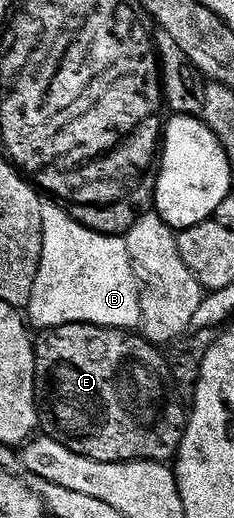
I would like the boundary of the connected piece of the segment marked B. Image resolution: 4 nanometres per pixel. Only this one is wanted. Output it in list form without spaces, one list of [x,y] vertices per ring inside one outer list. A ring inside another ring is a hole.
[[[49,210],[45,214],[44,248],[40,269],[36,274],[32,300],[26,308],[27,318],[33,328],[41,327],[44,333],[51,333],[57,327],[65,327],[71,323],[89,323],[99,327],[136,329],[141,326],[143,320],[141,296],[142,284],[133,263],[131,249],[128,248],[124,237],[103,235],[90,230],[89,227],[83,227],[67,210]]]

